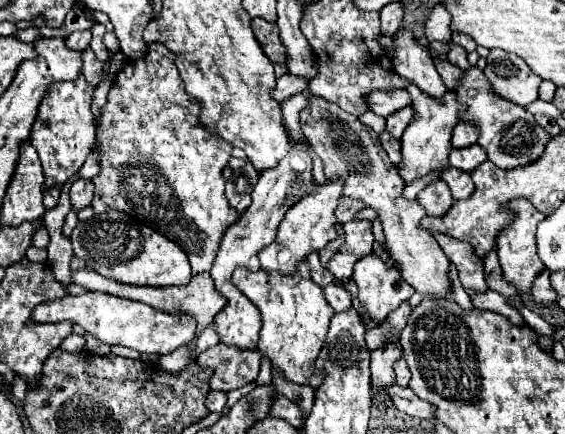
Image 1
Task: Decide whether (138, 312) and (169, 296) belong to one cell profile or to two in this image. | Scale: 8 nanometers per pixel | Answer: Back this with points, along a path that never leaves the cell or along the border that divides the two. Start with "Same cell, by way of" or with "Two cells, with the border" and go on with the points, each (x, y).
Two cells, with the border (89, 290), (108, 293), (109, 295), (115, 295), (115, 297), (122, 297), (128, 300), (140, 301), (165, 313), (190, 315), (196, 321), (194, 337)

